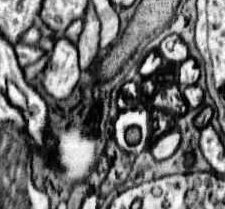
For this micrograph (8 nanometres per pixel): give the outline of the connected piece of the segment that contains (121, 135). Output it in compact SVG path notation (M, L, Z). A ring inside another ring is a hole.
M147 108L138 110L127 109L119 113L116 120L113 122L113 138L117 145L127 153L140 153L144 149L148 148L150 142L150 117L151 114ZM138 127L141 129L141 141L139 141L139 131L135 129ZM131 129L131 133L127 133L127 140L125 139L126 131ZM129 143L137 143L137 145L129 145Z

